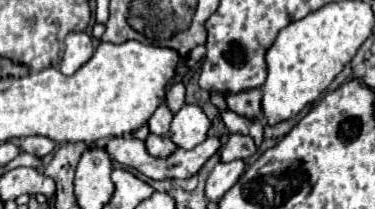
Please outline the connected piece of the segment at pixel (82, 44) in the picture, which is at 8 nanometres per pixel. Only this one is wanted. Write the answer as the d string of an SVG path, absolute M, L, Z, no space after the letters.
M72 32L66 36L66 50L62 56L60 70L62 74L74 74L84 62L88 62L94 54L92 38L84 32Z

